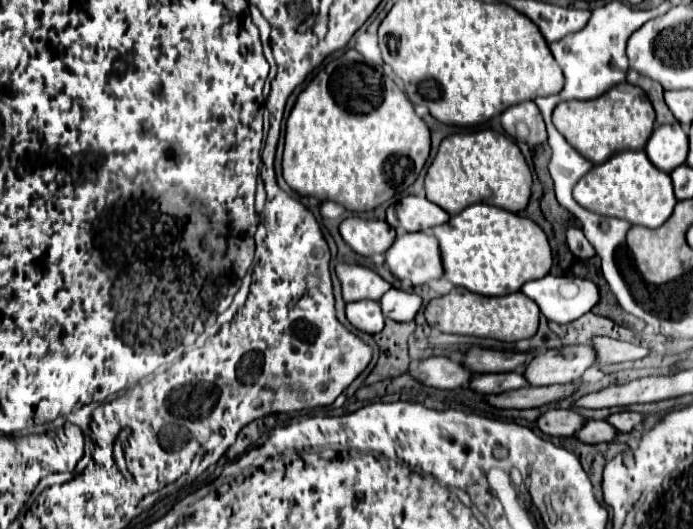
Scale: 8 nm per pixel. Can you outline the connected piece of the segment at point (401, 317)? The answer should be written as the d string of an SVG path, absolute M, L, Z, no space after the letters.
M391 288L381 298L383 316L397 320L397 322L411 322L415 318L415 314L419 312L421 304L423 304L423 300L419 294L409 294L409 292L403 292L397 288Z

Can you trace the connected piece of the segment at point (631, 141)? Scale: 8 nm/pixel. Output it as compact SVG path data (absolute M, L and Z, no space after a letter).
M621 82L593 100L559 102L553 110L553 124L581 156L593 164L603 164L619 150L643 150L655 128L655 112L639 86Z

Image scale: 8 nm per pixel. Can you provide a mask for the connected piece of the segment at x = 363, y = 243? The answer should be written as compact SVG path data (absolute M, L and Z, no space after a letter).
M351 216L341 222L339 230L343 240L361 256L383 254L395 240L395 230L385 220Z

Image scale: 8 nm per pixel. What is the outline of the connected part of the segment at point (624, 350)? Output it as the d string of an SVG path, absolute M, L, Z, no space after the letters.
M593 338L593 346L597 352L597 364L617 364L617 362L627 362L627 360L641 360L651 354L651 348L645 346L635 346L627 348L627 342L613 340L613 338Z

